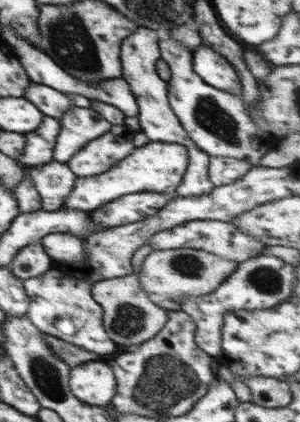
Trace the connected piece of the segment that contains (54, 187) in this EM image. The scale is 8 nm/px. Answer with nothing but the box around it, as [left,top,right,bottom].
[26,160,75,211]

